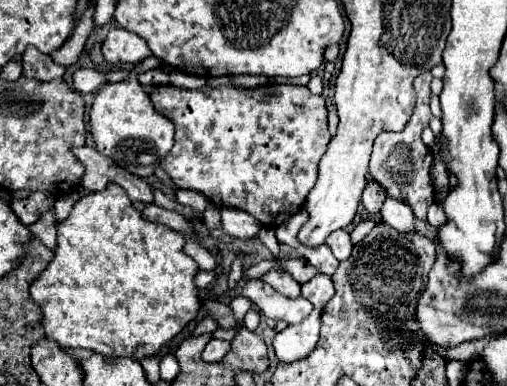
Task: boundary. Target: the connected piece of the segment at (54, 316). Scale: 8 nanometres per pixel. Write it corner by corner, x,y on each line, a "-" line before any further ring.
110,182
104,190
100,192
90,192
84,198
80,198
74,206
70,216
64,222
56,222
56,230
58,230
58,244
54,248
54,256
48,262
46,270
40,272
40,276
30,284
30,296
32,300
40,306
42,310
42,328
46,332
48,340
54,340
58,346
62,348
88,348
94,352
100,352
108,358
114,356
126,356
132,360
140,360
144,356
152,356
156,354
164,344
168,344
190,320
196,318
198,310
200,310
200,298
198,298
198,290
192,282
194,274
198,272
198,264
194,264
194,260
184,252
184,236
180,236
178,232
172,232
172,228
164,228
164,224
156,224
152,220
146,220
128,200
128,196
124,196
124,190
120,186
116,186
114,182

